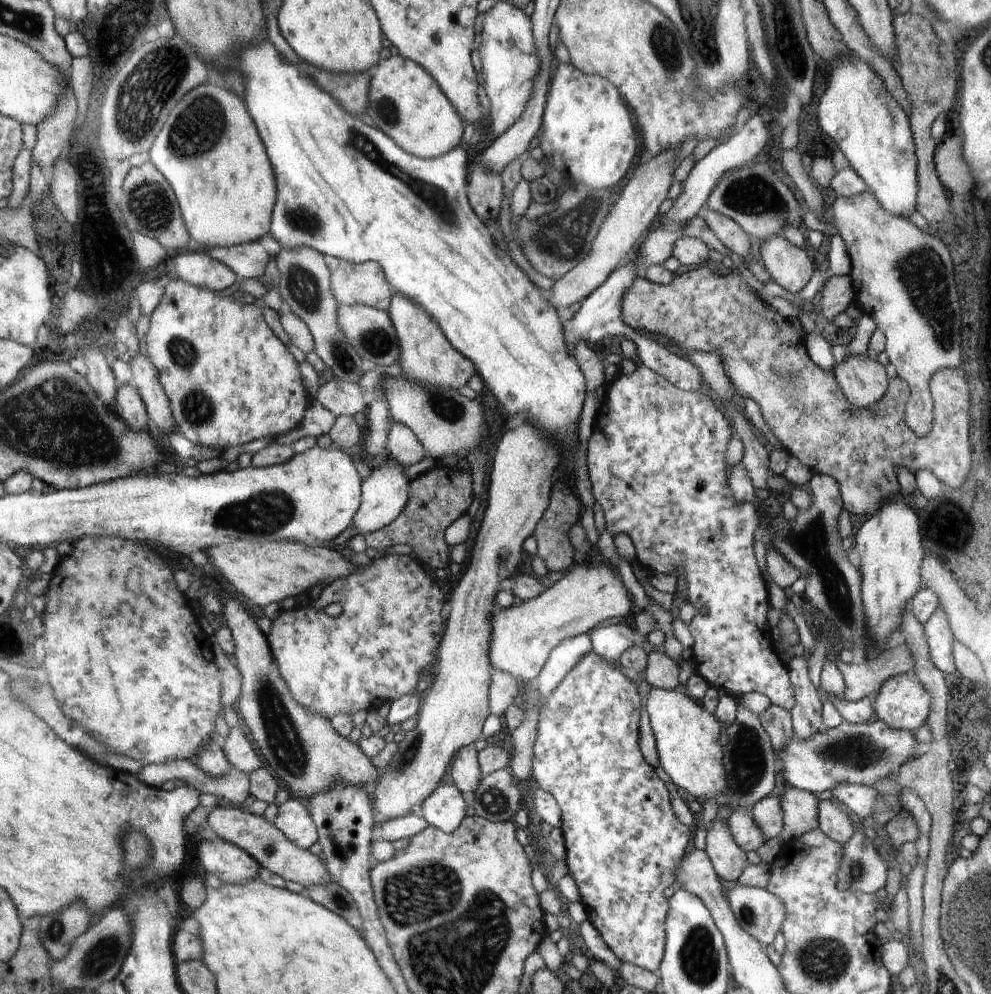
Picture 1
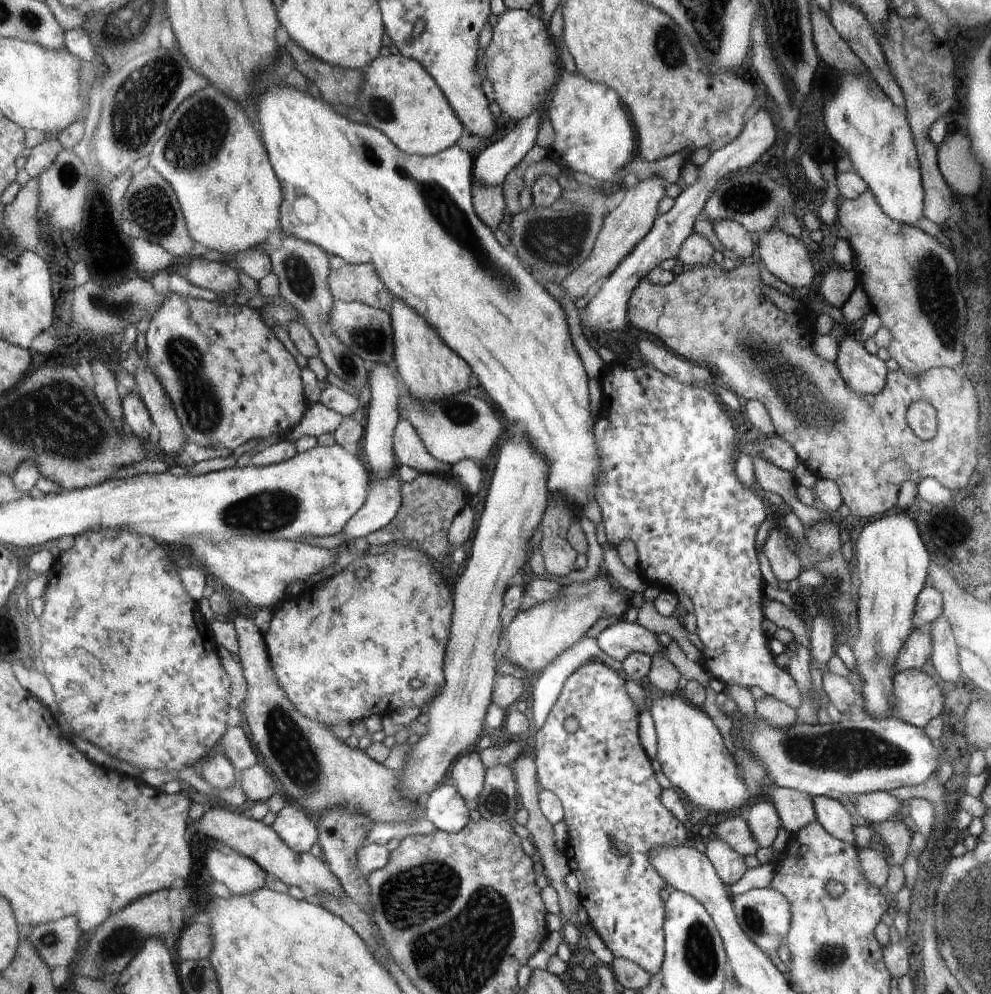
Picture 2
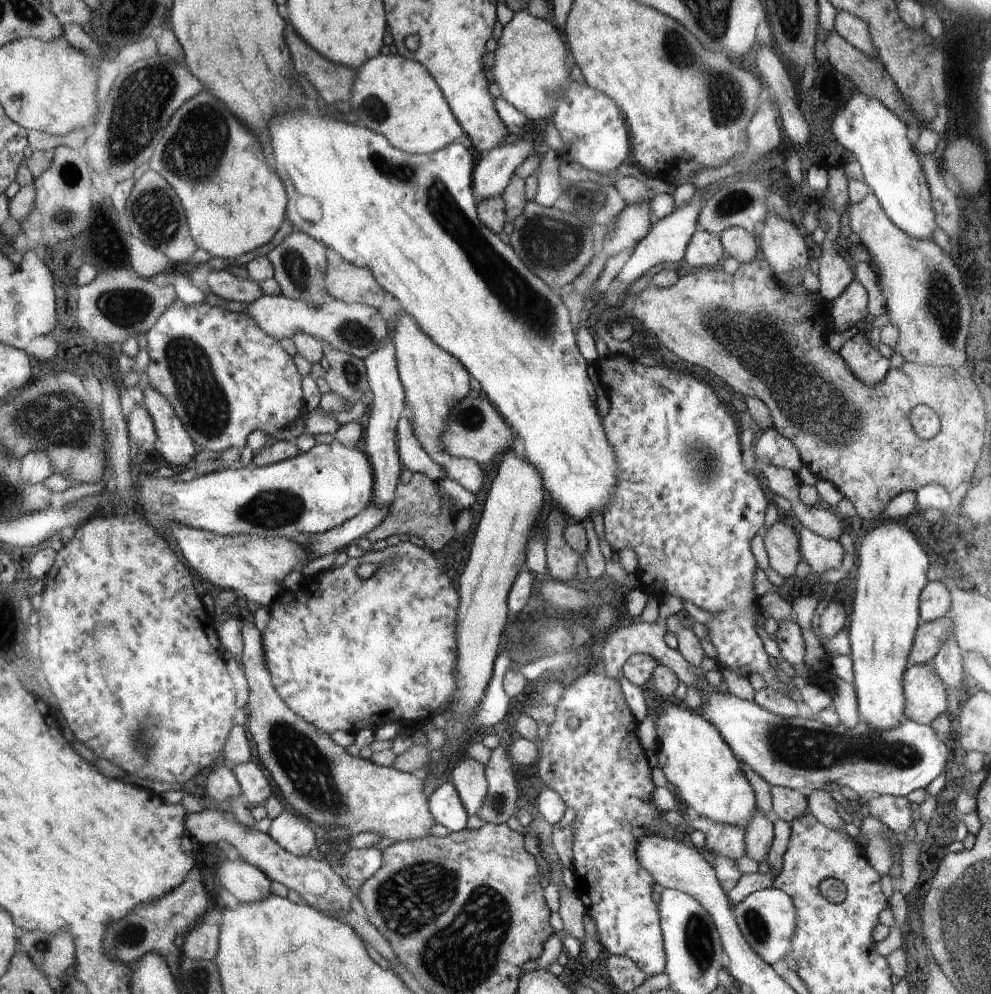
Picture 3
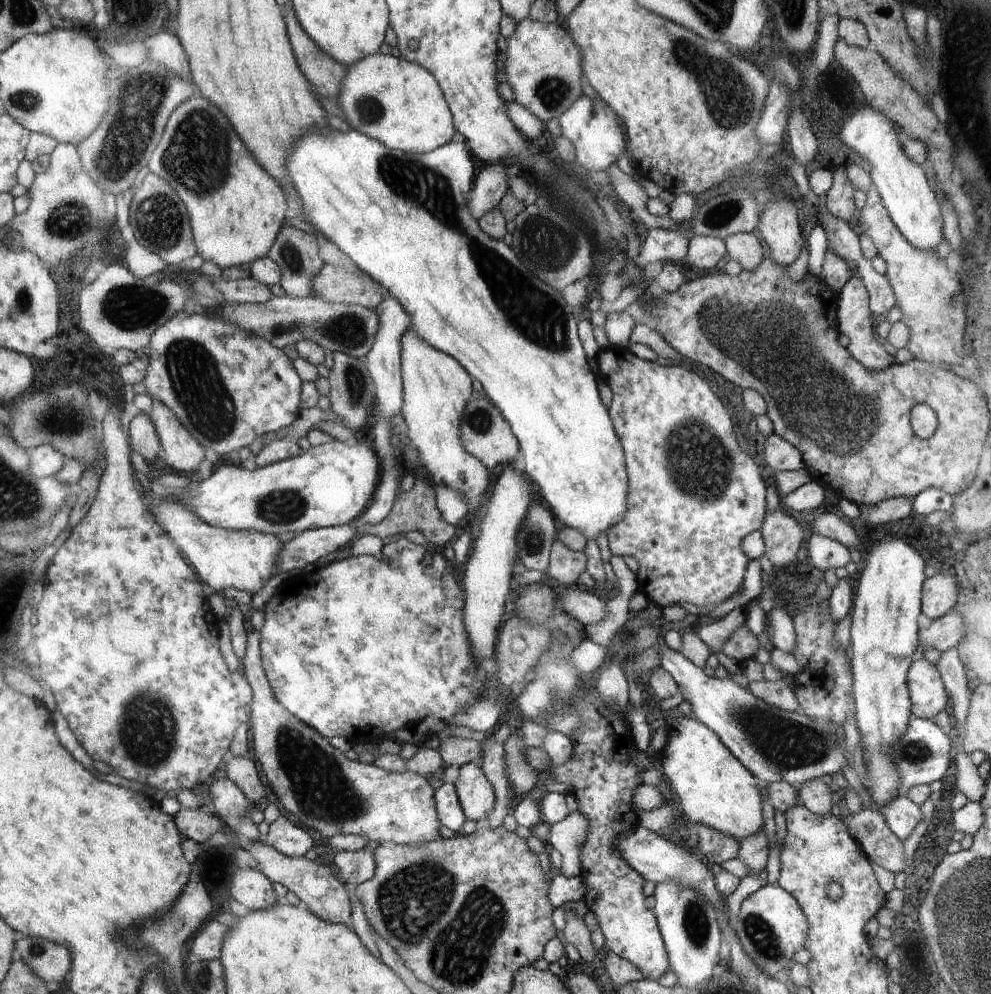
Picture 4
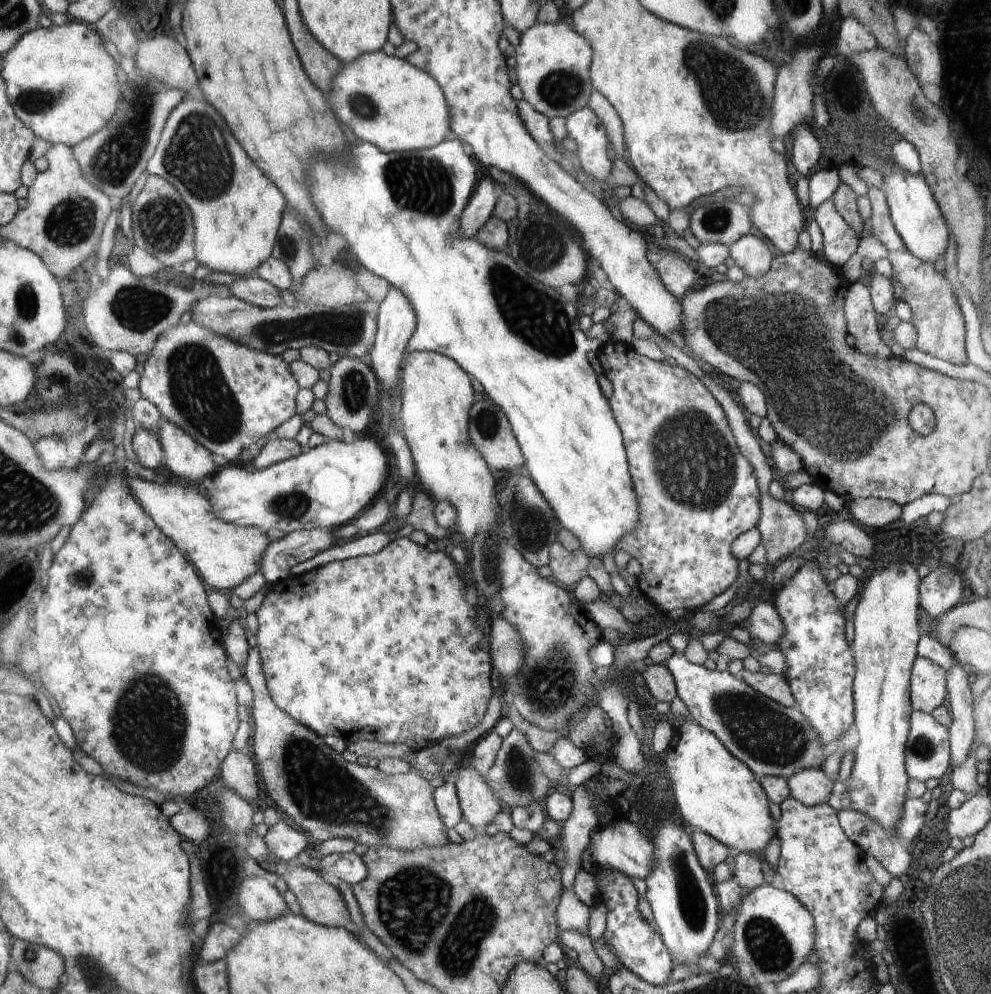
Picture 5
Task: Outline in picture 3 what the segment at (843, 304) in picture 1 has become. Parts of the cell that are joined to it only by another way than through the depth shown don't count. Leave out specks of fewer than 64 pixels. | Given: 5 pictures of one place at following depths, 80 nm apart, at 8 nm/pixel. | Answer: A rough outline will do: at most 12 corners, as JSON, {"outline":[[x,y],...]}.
{"outline":[[834,234],[822,242],[819,293],[834,301],[856,276],[836,251]]}

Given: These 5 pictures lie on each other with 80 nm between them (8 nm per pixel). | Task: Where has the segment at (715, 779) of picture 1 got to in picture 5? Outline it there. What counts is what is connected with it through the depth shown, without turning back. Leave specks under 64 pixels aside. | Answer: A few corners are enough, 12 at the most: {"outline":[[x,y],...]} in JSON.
{"outline":[[694,722],[664,764],[685,823],[765,861],[756,775]]}

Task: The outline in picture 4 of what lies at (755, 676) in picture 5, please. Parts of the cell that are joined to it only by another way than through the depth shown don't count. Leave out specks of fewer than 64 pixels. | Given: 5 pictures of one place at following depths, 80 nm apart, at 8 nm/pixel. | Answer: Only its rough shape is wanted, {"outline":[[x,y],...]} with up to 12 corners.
{"outline":[[782,681],[750,682],[748,689],[767,706],[800,712],[793,691]]}

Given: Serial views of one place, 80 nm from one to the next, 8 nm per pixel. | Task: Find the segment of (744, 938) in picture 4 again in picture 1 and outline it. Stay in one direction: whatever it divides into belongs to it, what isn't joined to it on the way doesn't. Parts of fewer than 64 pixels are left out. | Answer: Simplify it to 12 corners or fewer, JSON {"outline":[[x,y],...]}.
{"outline":[[732,882],[722,890],[740,927],[763,948],[784,922],[768,890]]}

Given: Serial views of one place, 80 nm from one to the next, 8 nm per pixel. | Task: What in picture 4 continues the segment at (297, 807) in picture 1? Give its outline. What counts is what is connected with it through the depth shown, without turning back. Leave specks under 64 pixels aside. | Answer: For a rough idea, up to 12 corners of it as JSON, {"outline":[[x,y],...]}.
{"outline":[[280,816],[264,842],[286,856],[314,848],[310,833]]}

